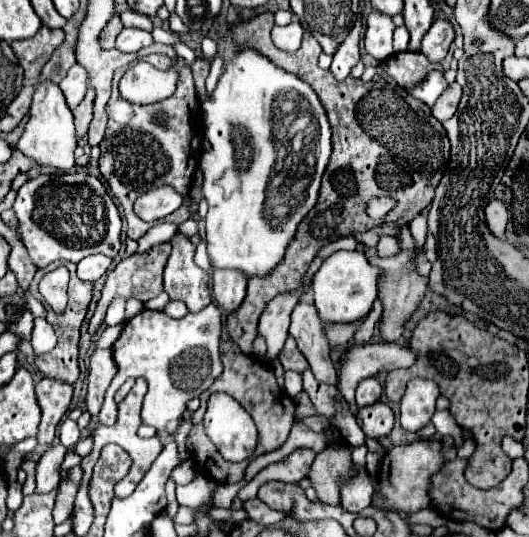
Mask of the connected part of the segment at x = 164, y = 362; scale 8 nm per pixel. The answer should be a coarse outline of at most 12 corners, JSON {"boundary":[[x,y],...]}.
{"boundary":[[143,309],[113,343],[99,413],[125,379],[149,385],[143,423],[163,431],[221,375],[221,311]]}

